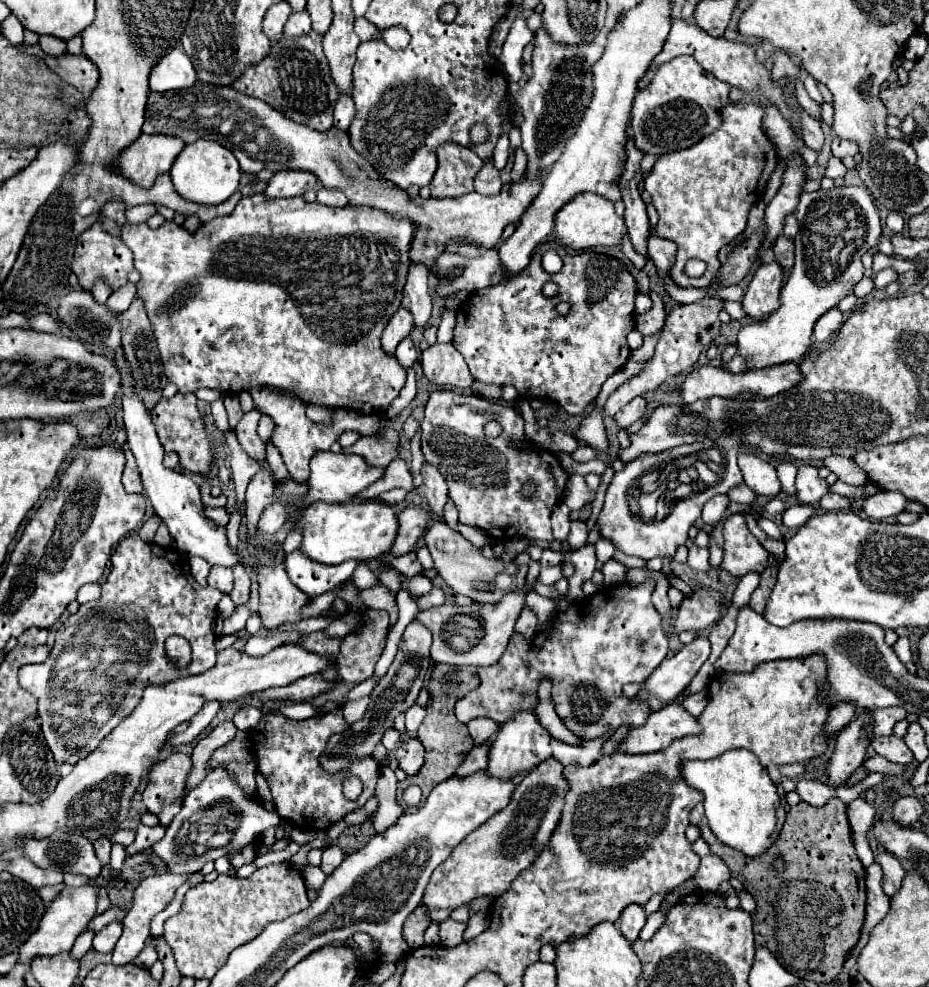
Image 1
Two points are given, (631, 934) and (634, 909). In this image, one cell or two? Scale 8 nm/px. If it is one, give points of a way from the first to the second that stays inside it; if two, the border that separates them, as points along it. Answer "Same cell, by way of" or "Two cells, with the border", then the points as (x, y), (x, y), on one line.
Same cell, by way of (624, 927)

